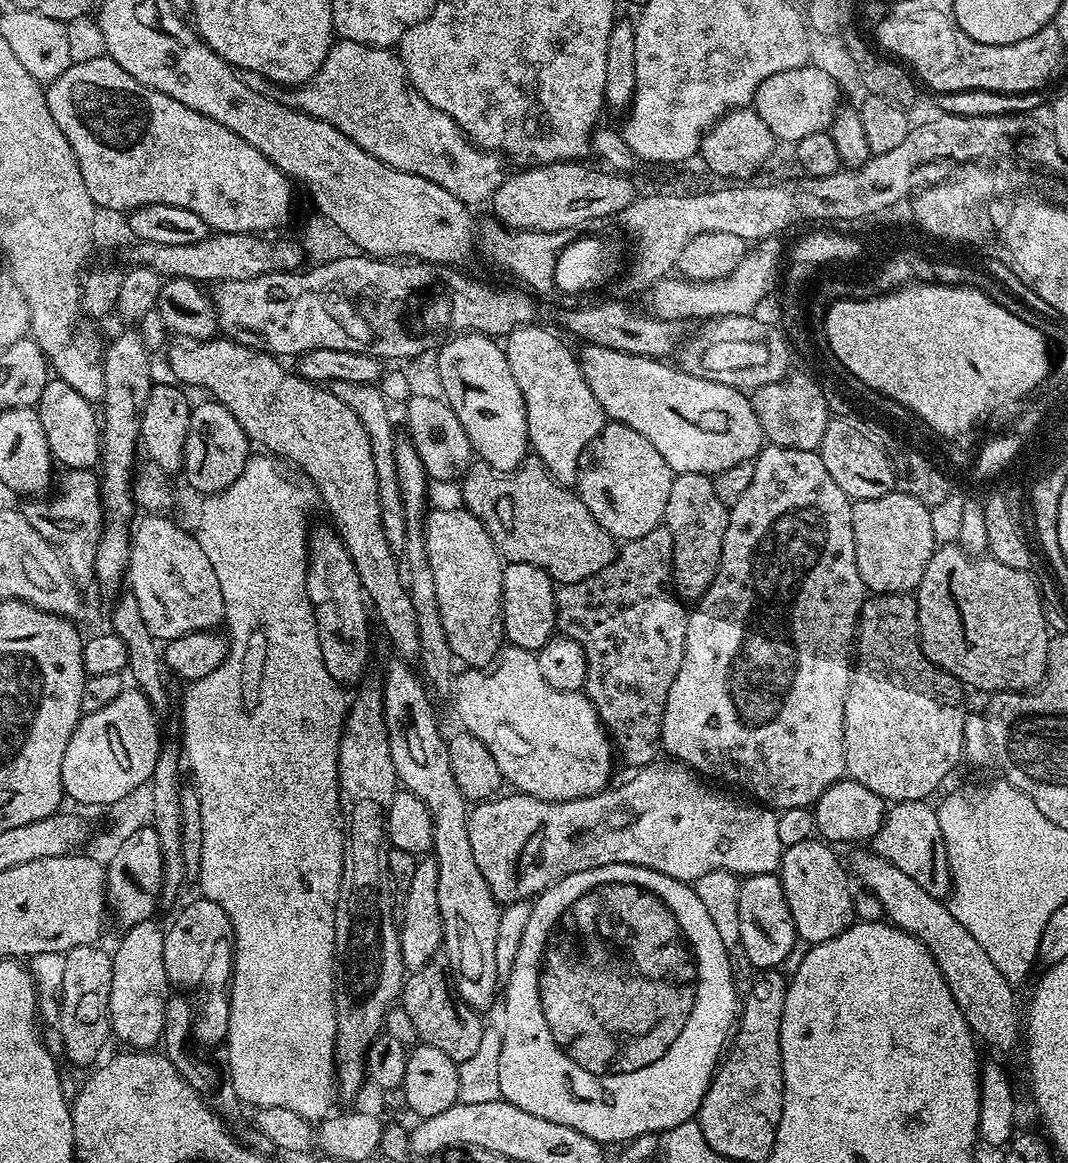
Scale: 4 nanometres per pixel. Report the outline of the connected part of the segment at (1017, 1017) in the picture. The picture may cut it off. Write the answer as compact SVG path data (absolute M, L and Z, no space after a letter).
M875 851L860 852L852 860L851 871L861 880L863 887L872 892L884 907L884 915L896 927L924 943L940 966L954 994L954 1002L962 1010L966 1022L981 1041L1000 1052L1008 1052L1022 1040L1022 1008L1016 1005L1013 981L1008 980L994 962L978 946L978 938L950 914L947 903L941 897L922 890L910 874L898 870L890 860L877 856Z

